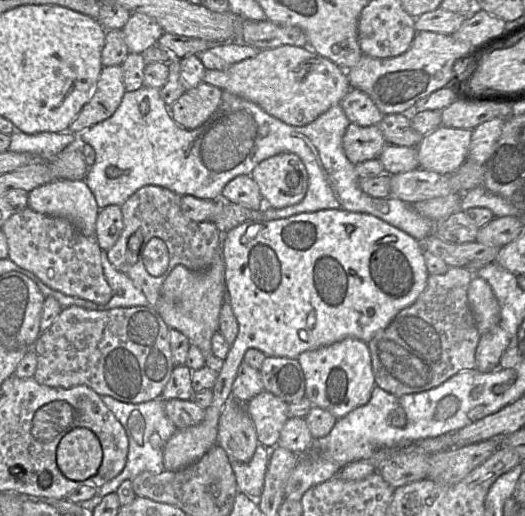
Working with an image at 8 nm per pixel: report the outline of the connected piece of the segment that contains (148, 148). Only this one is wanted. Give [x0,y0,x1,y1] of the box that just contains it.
[75,86,436,241]

